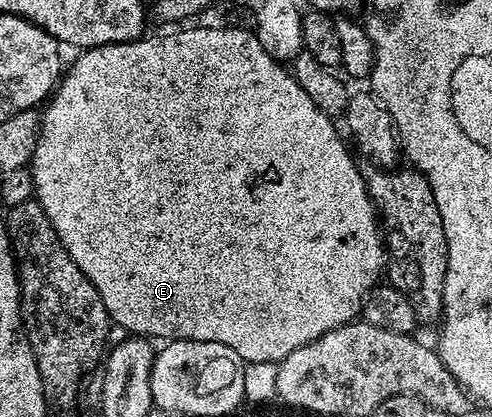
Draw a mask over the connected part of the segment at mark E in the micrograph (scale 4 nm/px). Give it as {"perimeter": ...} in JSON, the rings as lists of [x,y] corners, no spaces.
{"perimeter":[[[190,27],[167,32],[170,33],[167,37],[146,35],[137,41],[125,41],[119,45],[105,45],[104,47],[87,49],[79,52],[75,56],[78,58],[71,65],[69,62],[68,68],[63,72],[52,96],[45,102],[44,108],[41,110],[42,125],[38,128],[36,147],[28,166],[34,180],[33,200],[38,202],[44,215],[48,215],[48,223],[52,223],[60,243],[64,243],[64,251],[68,251],[68,255],[72,255],[72,263],[76,263],[76,267],[80,267],[80,271],[84,271],[84,275],[92,283],[92,287],[96,287],[111,322],[115,326],[126,329],[127,334],[147,339],[166,337],[162,339],[224,343],[224,347],[232,347],[232,351],[236,351],[236,355],[240,355],[240,359],[244,363],[268,363],[269,361],[277,363],[283,361],[292,351],[296,351],[296,347],[304,347],[308,343],[320,339],[320,335],[338,329],[341,325],[349,325],[361,314],[370,290],[379,284],[386,268],[388,254],[384,244],[384,233],[380,228],[380,218],[374,204],[370,201],[359,162],[354,162],[355,154],[352,152],[351,146],[349,144],[346,146],[342,142],[342,137],[338,134],[337,127],[334,126],[337,124],[327,113],[320,111],[320,107],[316,107],[316,103],[312,103],[312,99],[308,99],[304,87],[300,87],[293,72],[283,62],[275,60],[272,55],[268,55],[266,50],[259,48],[253,30],[248,29],[243,33],[240,29],[186,28]]]}

